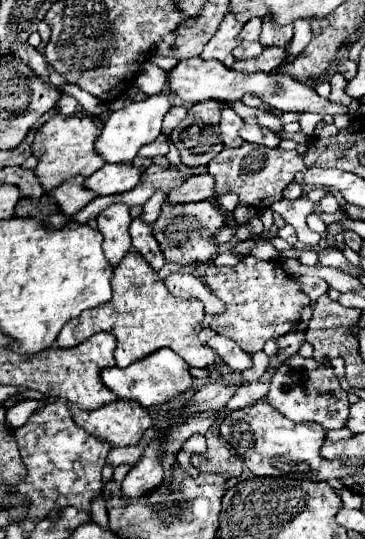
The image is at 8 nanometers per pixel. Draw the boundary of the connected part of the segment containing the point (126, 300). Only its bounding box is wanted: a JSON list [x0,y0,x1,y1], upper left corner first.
[57,252,215,368]

